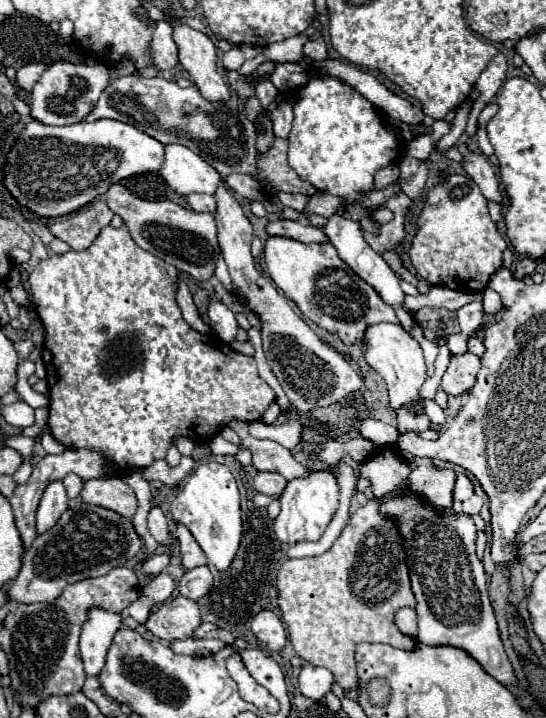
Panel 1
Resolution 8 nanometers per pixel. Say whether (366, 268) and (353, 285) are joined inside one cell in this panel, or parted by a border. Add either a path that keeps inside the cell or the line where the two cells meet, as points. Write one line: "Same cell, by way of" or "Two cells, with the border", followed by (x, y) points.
Two cells, with the border (334, 246), (337, 249), (339, 258), (355, 274), (361, 276), (367, 284), (373, 286), (378, 295), (389, 304)

